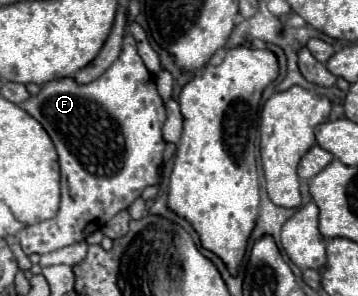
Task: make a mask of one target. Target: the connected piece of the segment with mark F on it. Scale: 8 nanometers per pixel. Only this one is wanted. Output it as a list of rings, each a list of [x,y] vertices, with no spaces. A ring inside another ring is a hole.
[[[129,32],[123,36],[121,56],[103,76],[83,86],[71,78],[47,82],[43,84],[41,92],[27,98],[21,108],[25,108],[47,130],[57,148],[61,164],[61,208],[57,216],[31,224],[17,234],[27,256],[47,254],[85,240],[91,232],[105,226],[117,212],[129,208],[141,196],[145,186],[161,182],[159,168],[163,166],[163,150],[167,144],[161,132],[167,118],[165,104],[157,92],[153,74],[145,68],[141,56],[137,54],[137,42]]]

